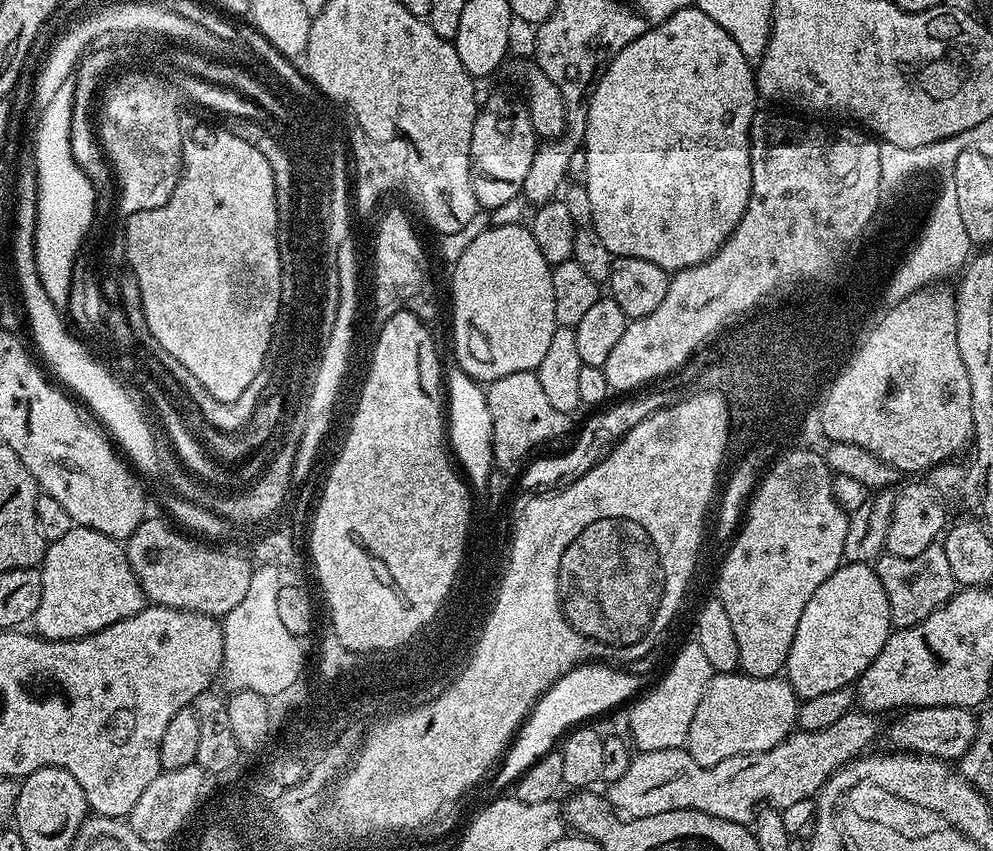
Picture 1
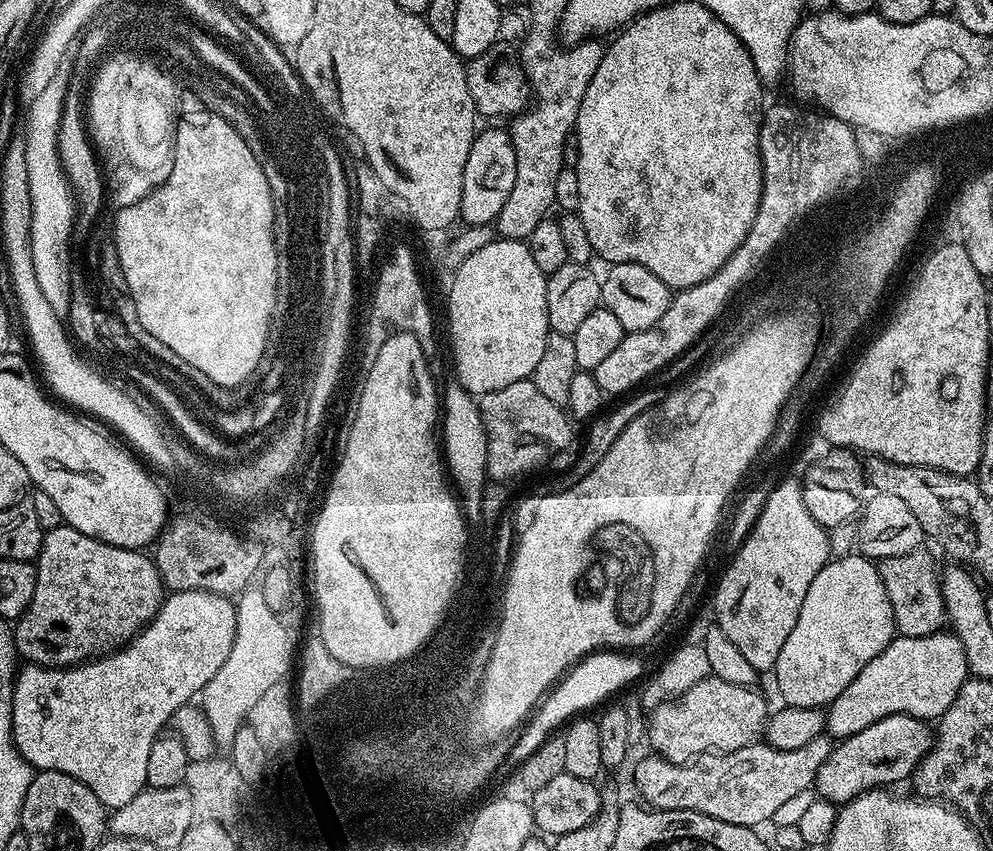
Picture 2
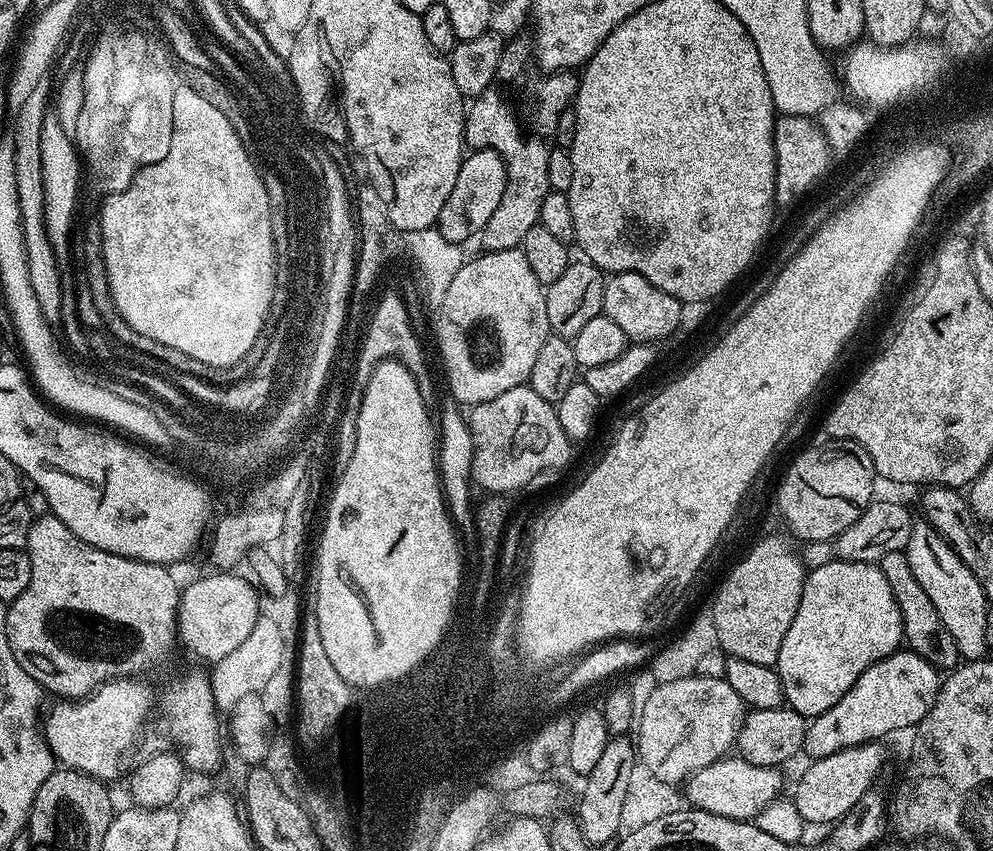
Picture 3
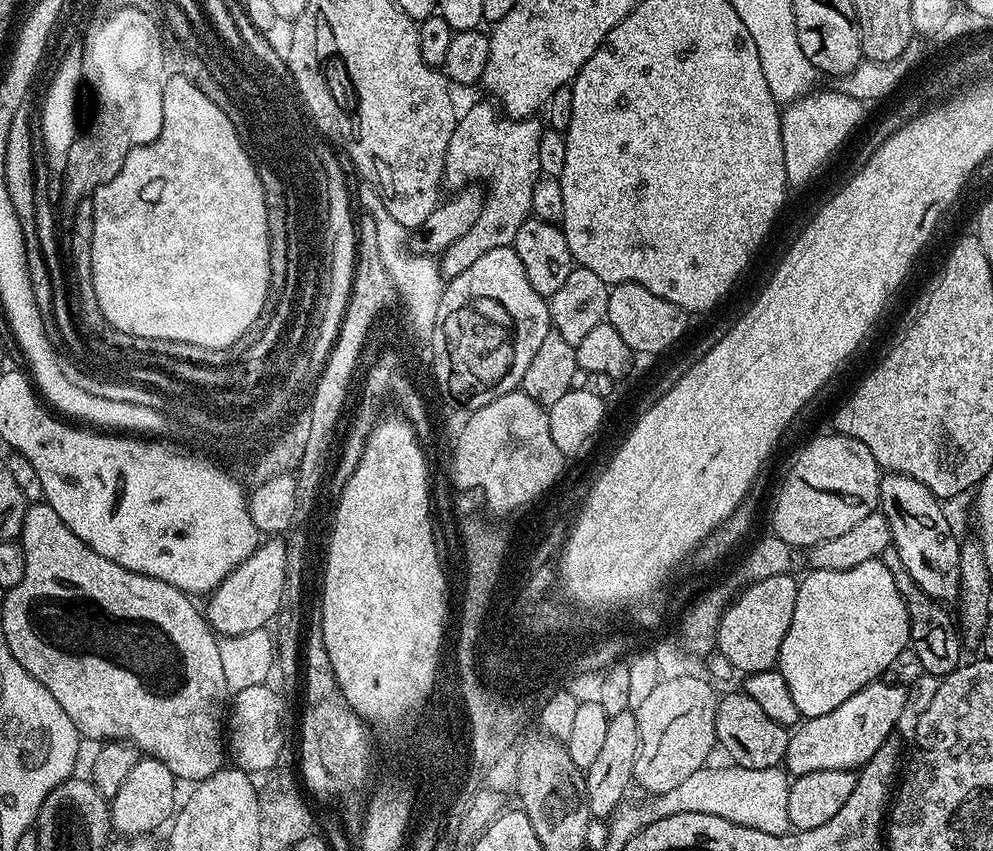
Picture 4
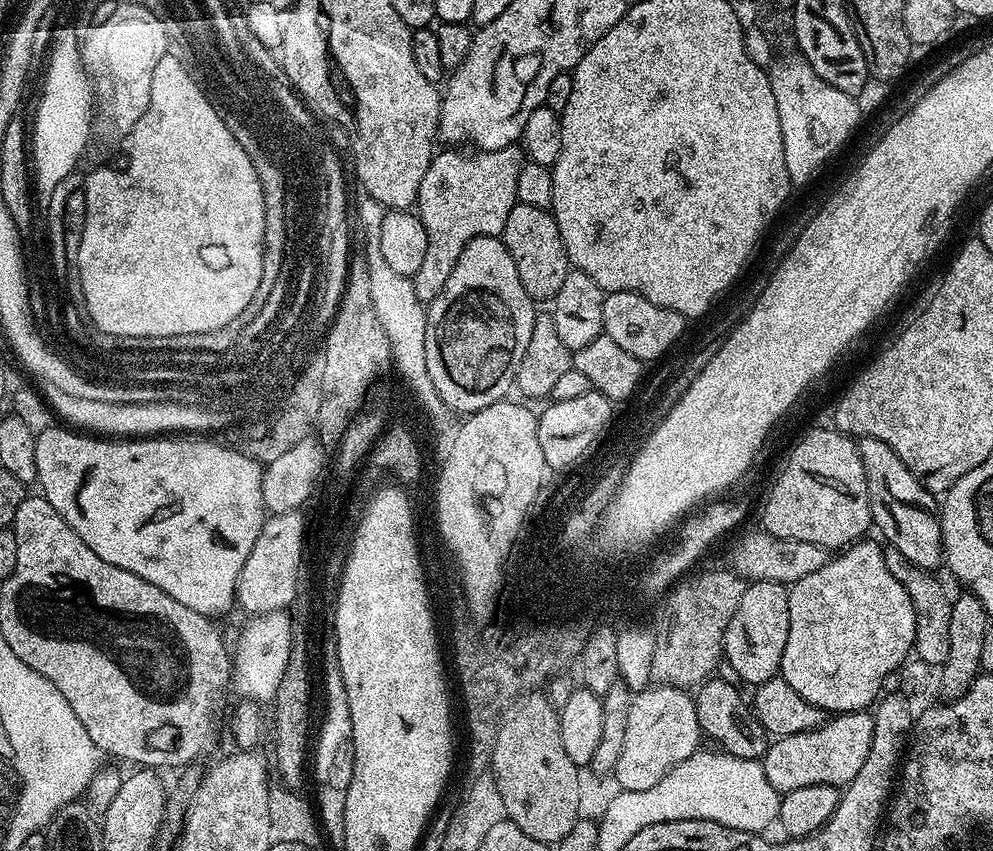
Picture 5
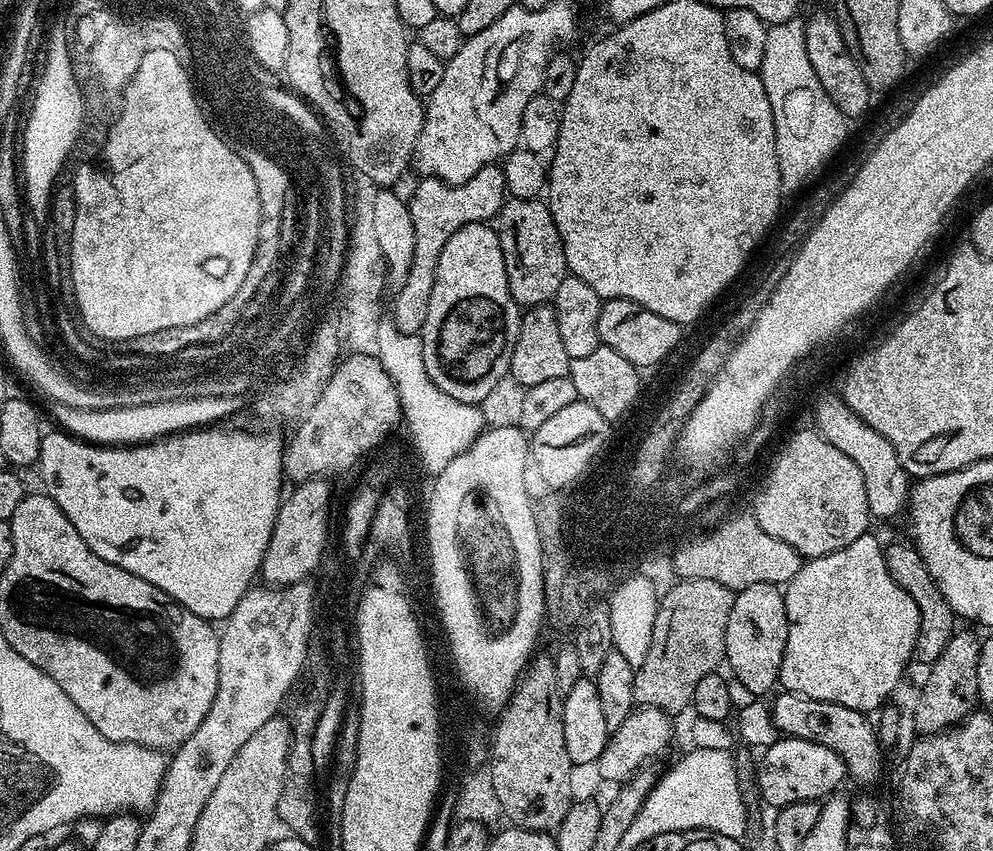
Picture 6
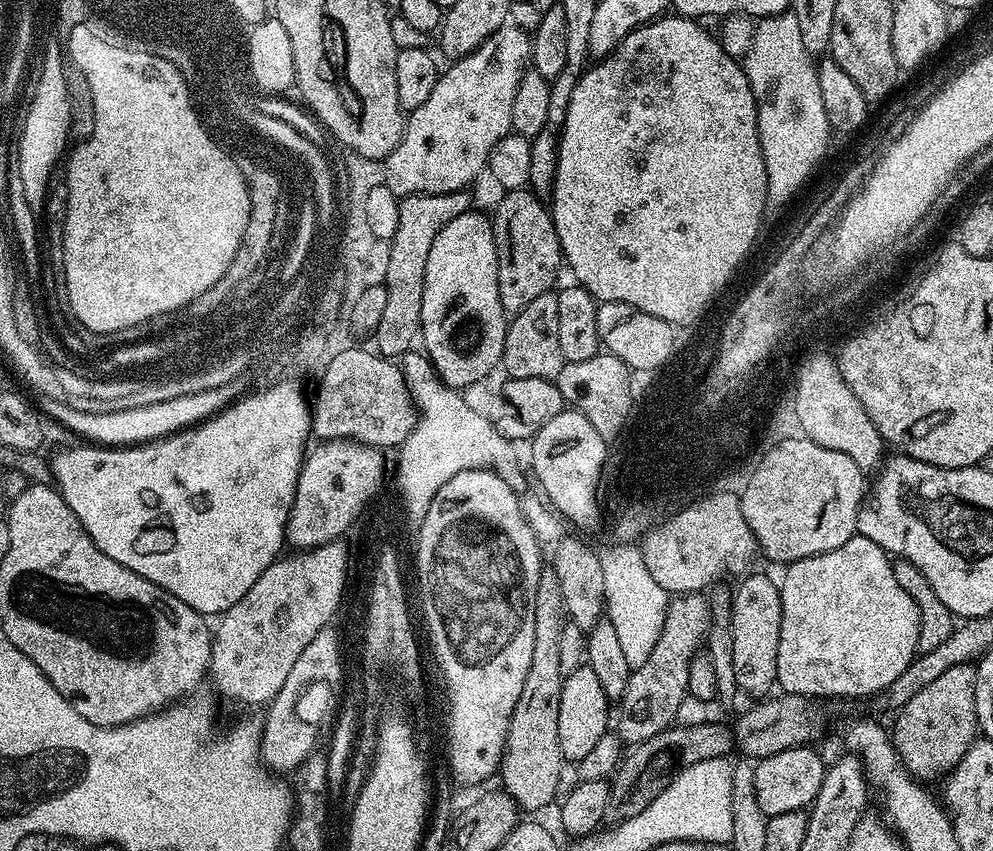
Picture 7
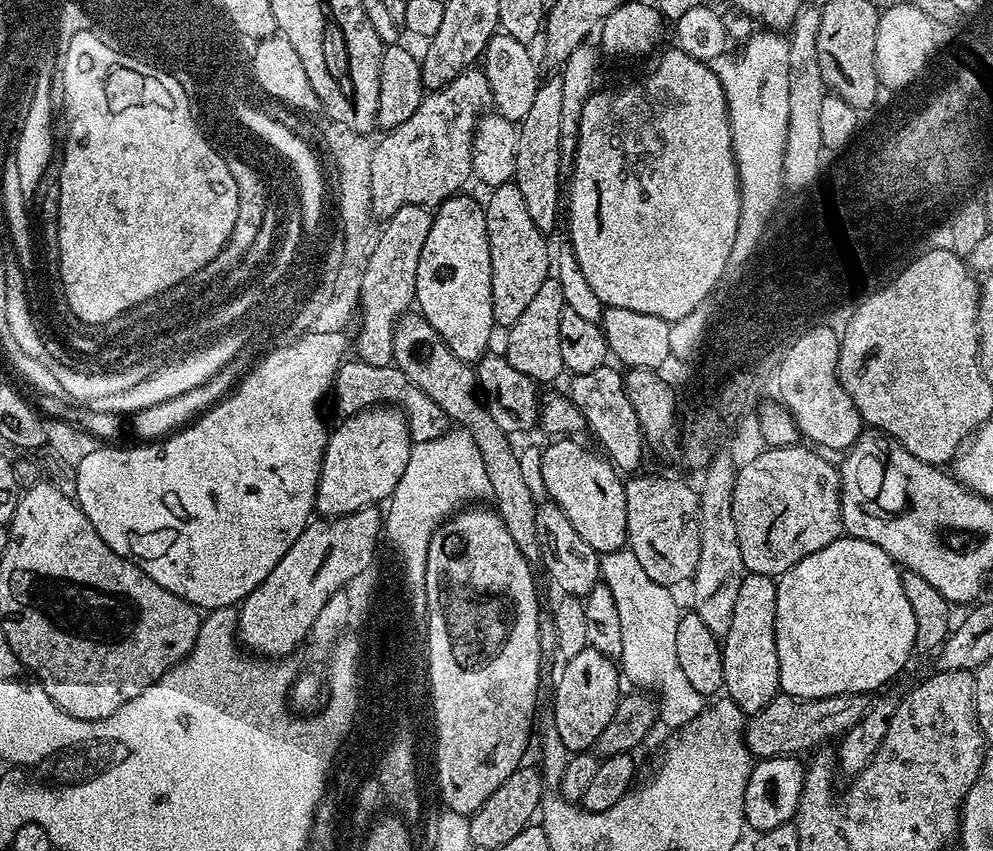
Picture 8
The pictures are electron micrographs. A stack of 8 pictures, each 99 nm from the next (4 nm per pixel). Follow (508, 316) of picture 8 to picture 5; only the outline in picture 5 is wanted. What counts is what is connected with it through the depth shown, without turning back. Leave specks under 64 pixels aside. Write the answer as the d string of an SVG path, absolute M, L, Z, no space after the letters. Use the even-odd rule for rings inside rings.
M517 202L514 210L510 210L510 218L506 218L502 239L506 250L510 250L510 258L514 258L514 267L526 294L530 294L533 302L551 301L558 290L562 290L562 282L566 282L570 270L566 246L562 234L558 234L558 222L551 211Z

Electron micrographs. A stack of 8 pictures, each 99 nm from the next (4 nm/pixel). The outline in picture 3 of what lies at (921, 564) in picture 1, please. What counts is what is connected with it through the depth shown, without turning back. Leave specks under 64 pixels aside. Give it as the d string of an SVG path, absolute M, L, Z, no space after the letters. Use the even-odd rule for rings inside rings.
M907 551L886 554L878 561L878 567L882 570L882 574L886 574L886 582L890 582L890 590L902 614L903 643L911 651L926 658L926 662L930 662L937 670L951 670L957 667L962 660L958 646L954 646L950 630L942 626L942 618L938 618L938 610L934 610L934 602L930 602L930 598L926 598L926 590L918 586L918 578L914 578L914 570L910 570Z

